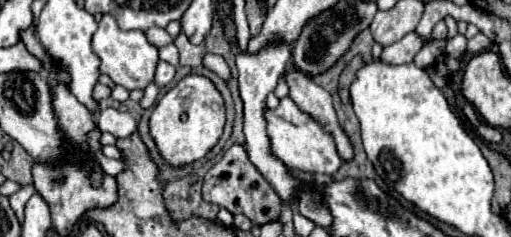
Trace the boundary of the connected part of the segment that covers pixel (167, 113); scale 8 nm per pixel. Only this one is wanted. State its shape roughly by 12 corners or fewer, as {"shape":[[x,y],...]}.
{"shape":[[190,74],[150,114],[164,162],[180,168],[220,140],[224,100]]}

